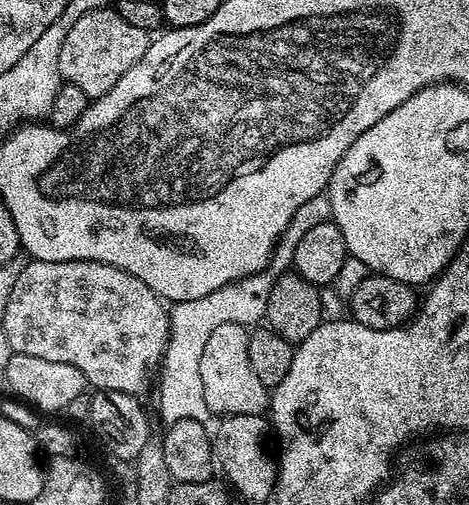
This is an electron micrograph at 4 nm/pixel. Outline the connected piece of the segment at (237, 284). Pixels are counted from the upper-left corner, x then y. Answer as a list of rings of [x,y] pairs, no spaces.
[[[323,193],[312,197],[312,201],[304,201],[304,205],[296,209],[288,229],[282,234],[277,247],[274,248],[274,255],[270,259],[267,270],[257,271],[255,275],[249,275],[243,279],[236,279],[208,293],[208,297],[176,303],[169,308],[170,340],[160,364],[162,380],[158,383],[158,415],[163,419],[163,424],[169,425],[195,417],[203,421],[211,418],[212,413],[208,409],[208,401],[204,401],[204,385],[200,382],[200,353],[204,353],[204,344],[208,341],[208,337],[212,337],[212,332],[219,325],[239,323],[241,327],[250,329],[261,324],[266,318],[268,296],[272,293],[274,280],[291,270],[296,245],[300,245],[300,237],[304,237],[304,233],[308,233],[312,225],[320,225],[329,219],[329,194]]]

